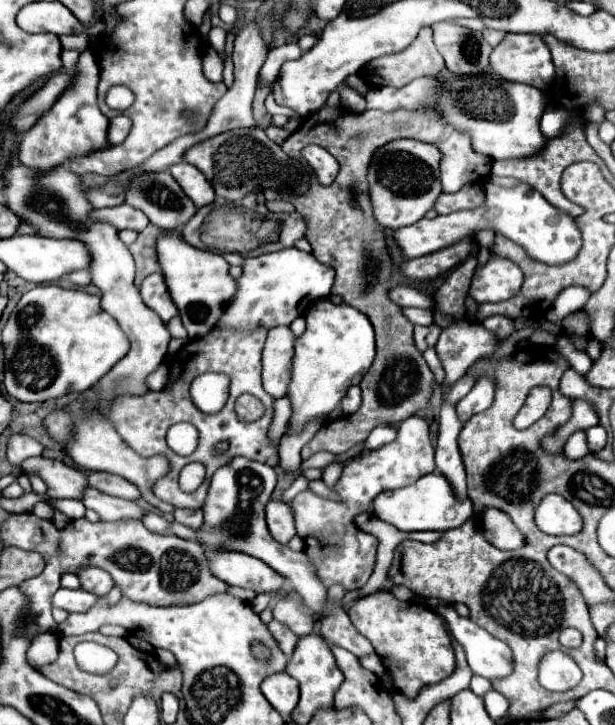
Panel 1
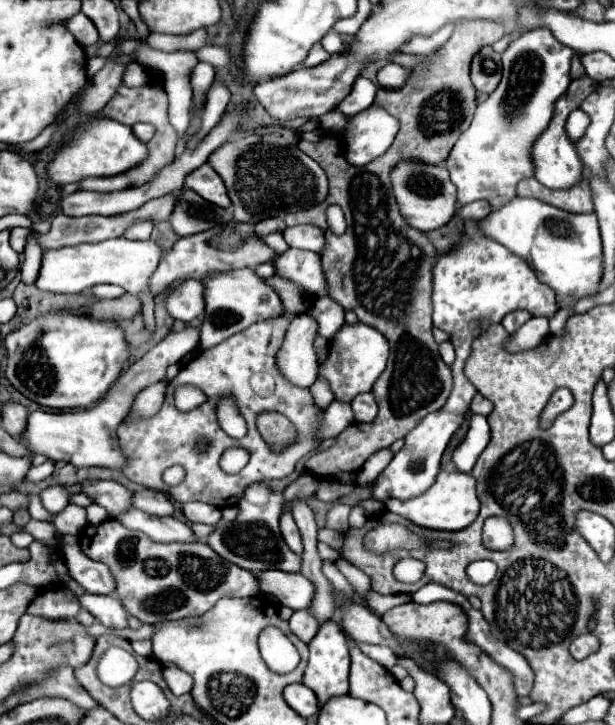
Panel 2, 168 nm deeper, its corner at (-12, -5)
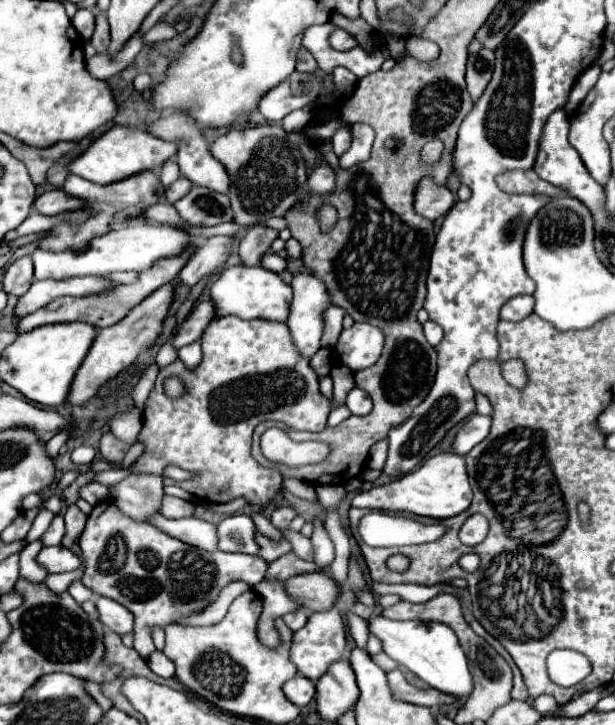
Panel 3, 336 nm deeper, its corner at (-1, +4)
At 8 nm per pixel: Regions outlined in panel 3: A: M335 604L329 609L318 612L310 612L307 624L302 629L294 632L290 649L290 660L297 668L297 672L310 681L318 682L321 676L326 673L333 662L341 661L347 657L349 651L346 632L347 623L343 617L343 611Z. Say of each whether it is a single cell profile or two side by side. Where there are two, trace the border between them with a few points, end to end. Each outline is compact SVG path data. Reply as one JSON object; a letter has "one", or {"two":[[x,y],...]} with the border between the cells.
{"A":"one"}

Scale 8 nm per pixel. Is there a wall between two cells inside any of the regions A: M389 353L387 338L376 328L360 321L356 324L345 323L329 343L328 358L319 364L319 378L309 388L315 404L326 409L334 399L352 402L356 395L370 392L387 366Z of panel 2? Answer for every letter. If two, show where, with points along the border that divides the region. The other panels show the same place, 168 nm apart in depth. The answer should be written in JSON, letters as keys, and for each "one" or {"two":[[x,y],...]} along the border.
{"A":{"two":[[319,377],[322,376],[329,383],[335,398]]}}

